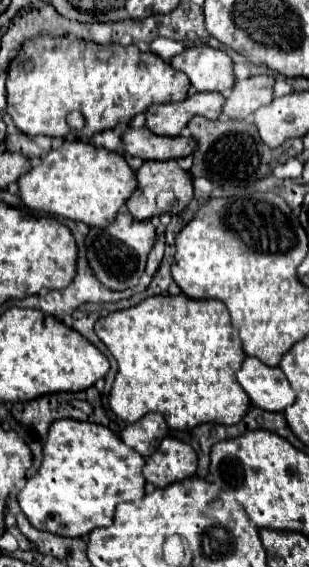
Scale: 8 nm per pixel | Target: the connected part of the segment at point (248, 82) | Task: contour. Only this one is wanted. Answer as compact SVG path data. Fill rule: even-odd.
M266 74L238 80L224 102L220 118L246 120L254 110L272 102L272 86L274 78Z

